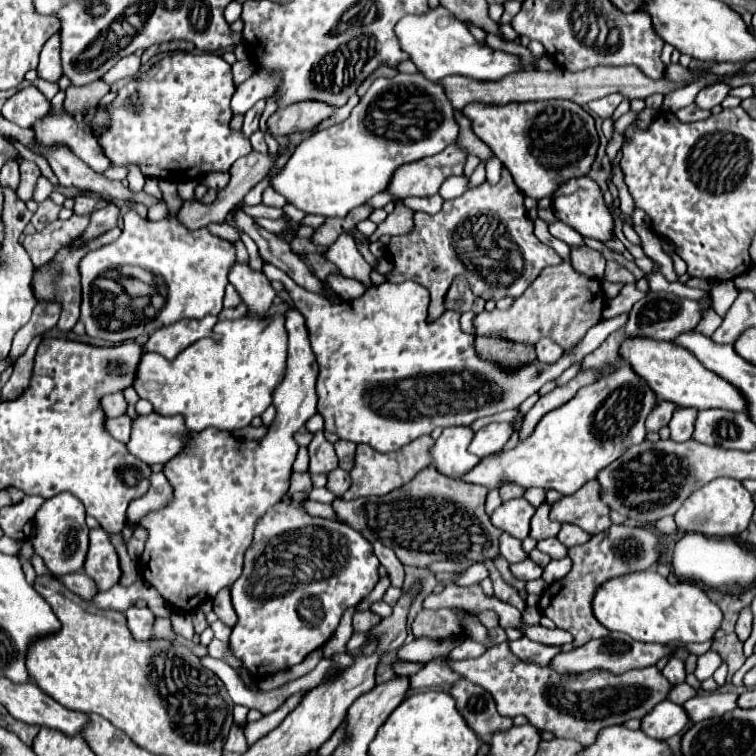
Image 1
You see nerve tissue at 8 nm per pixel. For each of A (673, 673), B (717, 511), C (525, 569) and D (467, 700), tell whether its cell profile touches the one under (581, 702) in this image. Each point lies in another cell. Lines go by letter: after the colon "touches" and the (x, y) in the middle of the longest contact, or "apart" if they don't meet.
A: touches (665, 678)
B: apart
C: apart
D: touches (491, 697)

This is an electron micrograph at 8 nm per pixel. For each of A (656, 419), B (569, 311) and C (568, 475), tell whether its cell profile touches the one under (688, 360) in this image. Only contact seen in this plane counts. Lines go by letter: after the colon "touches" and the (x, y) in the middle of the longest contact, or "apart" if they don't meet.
A: touches (669, 401)
B: apart
C: touches (642, 378)

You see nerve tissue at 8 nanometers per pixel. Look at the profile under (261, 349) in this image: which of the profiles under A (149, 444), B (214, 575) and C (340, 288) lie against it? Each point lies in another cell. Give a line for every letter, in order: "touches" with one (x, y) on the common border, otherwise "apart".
A: touches (175, 415)
B: touches (285, 360)
C: apart

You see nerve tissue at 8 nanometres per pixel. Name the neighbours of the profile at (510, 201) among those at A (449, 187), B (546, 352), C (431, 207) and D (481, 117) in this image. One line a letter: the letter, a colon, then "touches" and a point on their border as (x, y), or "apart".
A: touches (457, 197)
B: apart
C: touches (430, 213)
D: touches (514, 181)

